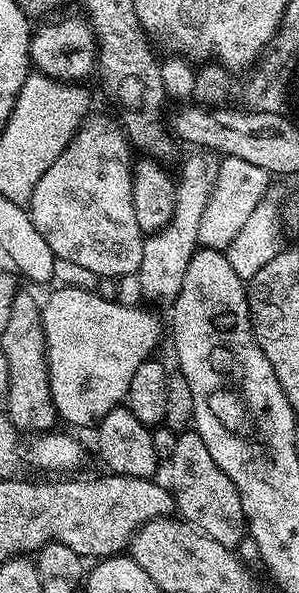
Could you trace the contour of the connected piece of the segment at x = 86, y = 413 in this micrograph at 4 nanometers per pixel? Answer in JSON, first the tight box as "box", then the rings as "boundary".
{"box":[41,286,162,426],"boundary":[[[59,286],[55,290],[41,308],[51,397],[62,421],[93,426],[125,400],[136,369],[149,360],[160,341],[162,325],[150,310],[112,303],[89,288]]]}

